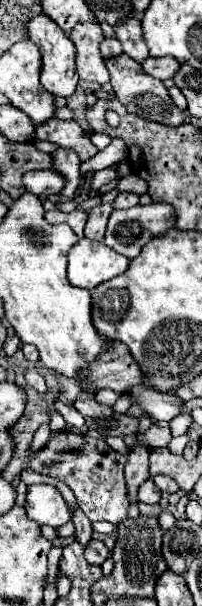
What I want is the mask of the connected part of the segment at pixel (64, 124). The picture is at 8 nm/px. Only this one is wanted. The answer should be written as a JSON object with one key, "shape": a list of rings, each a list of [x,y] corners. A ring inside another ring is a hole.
{"shape":[[[51,118],[39,126],[35,126],[35,134],[41,140],[49,140],[59,144],[61,148],[73,148],[81,162],[93,158],[97,154],[97,148],[89,138],[83,136],[83,128],[75,120],[59,120]]]}

